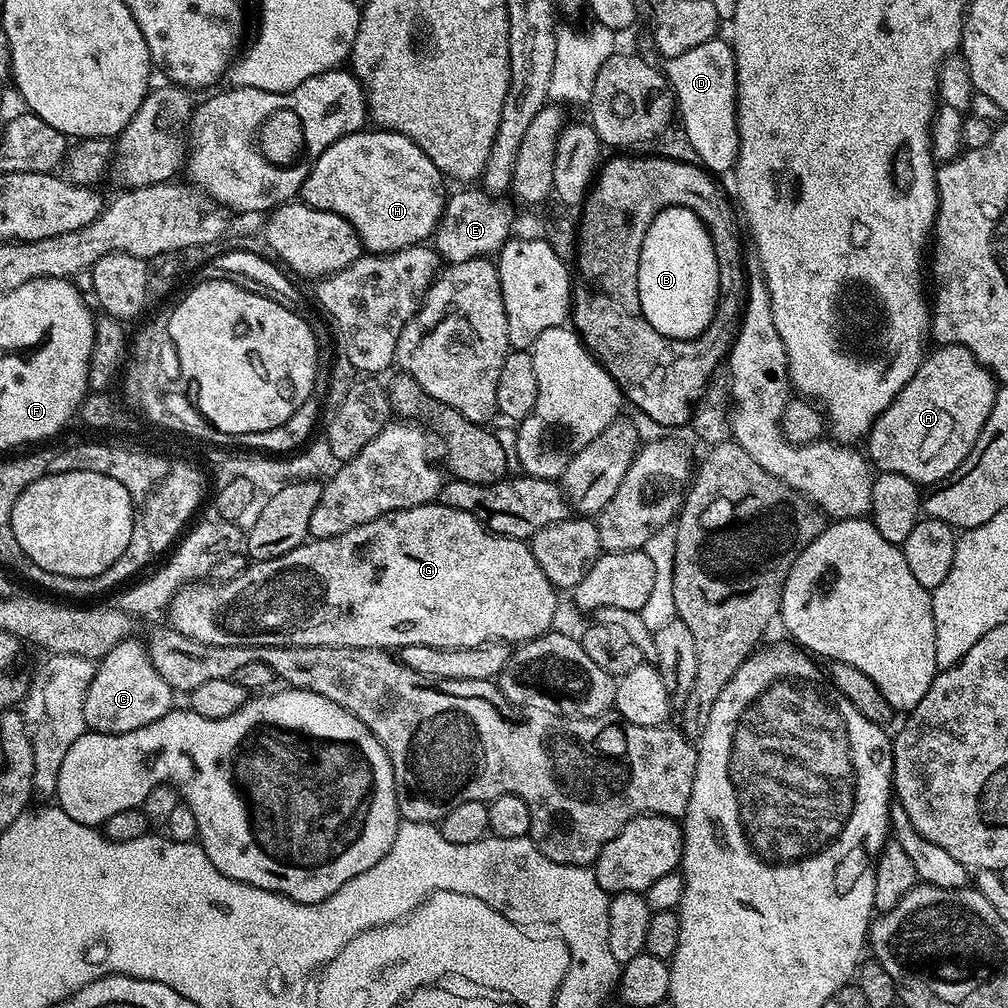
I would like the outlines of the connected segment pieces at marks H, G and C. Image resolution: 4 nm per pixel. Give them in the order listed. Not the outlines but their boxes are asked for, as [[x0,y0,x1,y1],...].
[[303,131,445,253],[166,502,557,650],[84,638,174,734]]

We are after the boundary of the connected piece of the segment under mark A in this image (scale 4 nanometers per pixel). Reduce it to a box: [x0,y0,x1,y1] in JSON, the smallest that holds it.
[866,344,998,486]

